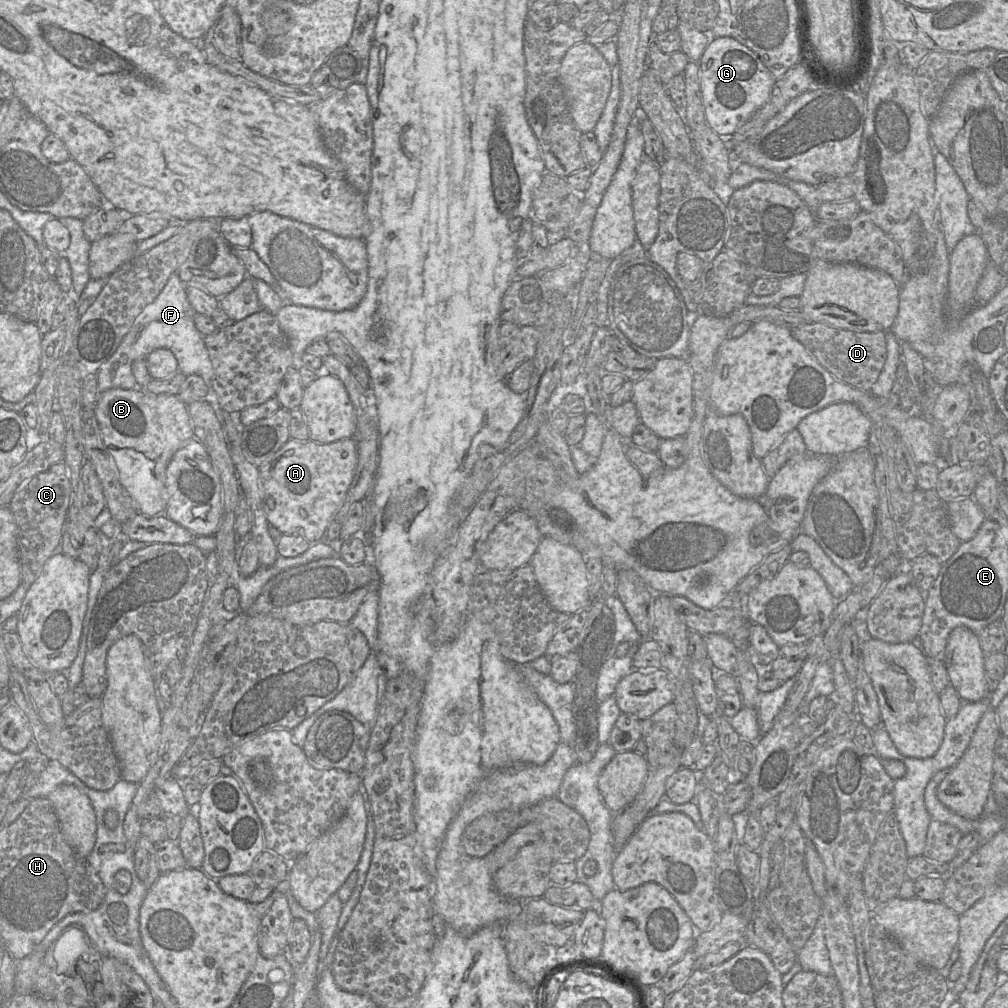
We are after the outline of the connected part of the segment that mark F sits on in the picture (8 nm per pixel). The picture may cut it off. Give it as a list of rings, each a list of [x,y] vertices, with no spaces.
[[[174,272],[156,299],[136,317],[117,350],[100,366],[96,373],[99,394],[113,388],[138,388],[132,373],[133,361],[146,359],[148,354],[155,349],[166,348],[175,355],[178,361],[178,369],[182,374],[185,376],[195,374],[202,377],[209,387],[204,400],[209,402],[213,409],[219,410],[217,395],[212,388],[212,362],[204,342],[204,336],[195,327],[194,316],[196,312],[188,302],[186,286],[187,284],[181,280],[178,273]]]

